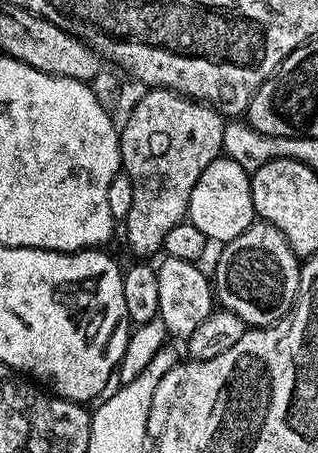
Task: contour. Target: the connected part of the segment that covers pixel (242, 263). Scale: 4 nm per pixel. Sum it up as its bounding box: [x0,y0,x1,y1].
[214,220,301,328]

